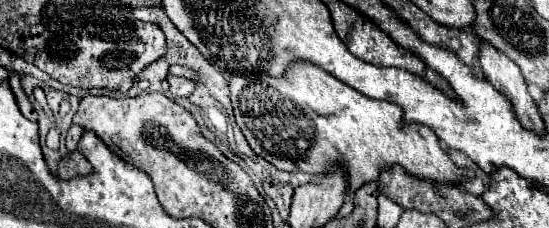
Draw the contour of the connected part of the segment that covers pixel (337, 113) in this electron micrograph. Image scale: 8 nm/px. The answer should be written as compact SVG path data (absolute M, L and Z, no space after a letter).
M310 62L290 64L284 78L236 74L230 80L230 100L236 124L258 156L278 170L300 170L318 178L340 168L346 174L350 196L364 184L378 184L380 172L396 164L420 180L452 186L476 176L472 170L460 170L448 158L430 128L402 130L402 110L396 104L366 98Z

